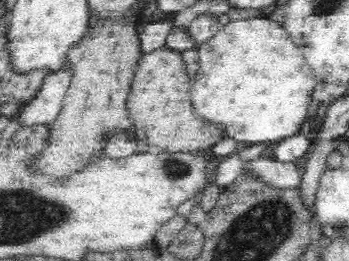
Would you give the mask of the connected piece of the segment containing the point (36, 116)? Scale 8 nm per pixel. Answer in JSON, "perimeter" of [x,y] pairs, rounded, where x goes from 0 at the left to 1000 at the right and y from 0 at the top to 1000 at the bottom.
{"perimeter":[[[189,222],[172,261],[135,291],[112,368],[72,414],[60,410],[49,452],[60,460],[63,483],[149,475],[172,437],[181,375],[212,287],[212,257]]]}

